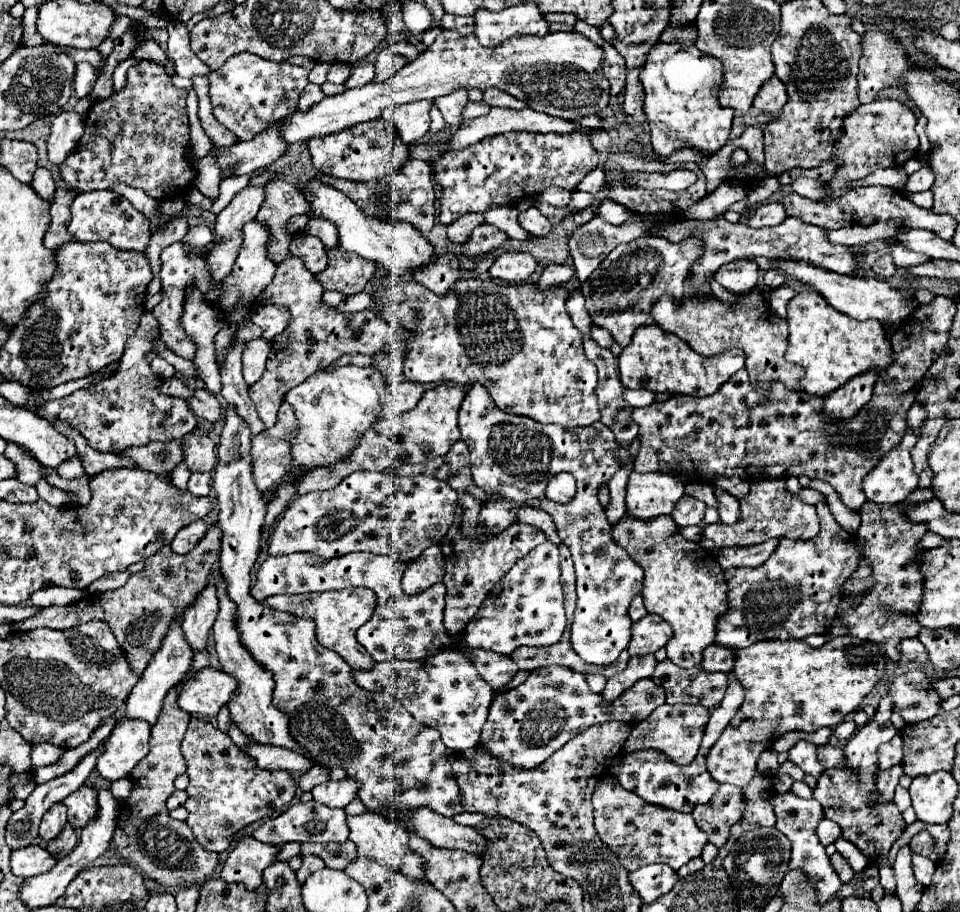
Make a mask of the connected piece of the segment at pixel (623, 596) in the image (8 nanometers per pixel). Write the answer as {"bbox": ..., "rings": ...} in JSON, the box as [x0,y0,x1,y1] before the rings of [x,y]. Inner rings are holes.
{"bbox":[459,385,643,665],"rings":[[[471,385],[471,389],[467,391],[465,401],[461,403],[461,409],[459,409],[459,429],[461,429],[461,439],[469,443],[471,475],[473,475],[475,485],[479,485],[487,493],[497,493],[503,497],[503,501],[499,501],[499,505],[497,505],[497,501],[495,501],[495,505],[493,503],[483,505],[485,509],[481,509],[479,519],[477,519],[479,525],[487,527],[489,533],[501,533],[507,525],[511,525],[511,521],[517,519],[515,513],[511,513],[513,507],[509,507],[509,503],[513,503],[513,501],[515,501],[515,505],[527,503],[527,505],[533,505],[533,507],[549,513],[555,521],[561,541],[571,549],[575,573],[577,573],[577,609],[575,609],[575,617],[573,617],[573,625],[571,625],[571,645],[585,663],[609,665],[609,663],[617,661],[619,653],[623,649],[627,649],[627,645],[631,641],[631,619],[627,615],[627,609],[629,609],[629,603],[633,601],[633,597],[641,591],[643,569],[629,557],[629,553],[625,553],[625,549],[621,549],[611,539],[611,525],[607,523],[605,511],[597,499],[599,489],[603,485],[607,485],[611,481],[611,477],[621,469],[621,463],[617,457],[619,445],[617,445],[617,439],[613,437],[613,431],[609,427],[601,425],[601,421],[595,421],[587,427],[561,429],[557,425],[541,425],[529,417],[505,413],[493,405],[493,399],[481,385]],[[559,471],[569,471],[577,479],[577,495],[575,495],[573,503],[569,503],[569,505],[559,505],[559,503],[551,503],[549,499],[545,499],[547,477],[553,473],[559,473]]]}

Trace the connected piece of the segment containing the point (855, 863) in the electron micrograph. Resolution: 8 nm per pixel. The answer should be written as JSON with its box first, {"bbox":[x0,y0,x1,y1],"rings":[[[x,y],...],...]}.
{"bbox":[835,837,869,873],"rings":[[[839,837],[835,841],[835,847],[849,861],[849,865],[855,869],[855,873],[861,873],[869,865],[869,859],[859,849],[855,849],[855,845],[849,845],[849,841],[845,841],[845,837]]]}

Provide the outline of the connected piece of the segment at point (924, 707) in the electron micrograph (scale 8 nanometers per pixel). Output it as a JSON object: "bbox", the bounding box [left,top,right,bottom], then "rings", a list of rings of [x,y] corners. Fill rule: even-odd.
{"bbox":[887,669,941,725],"rings":[[[917,669],[895,677],[887,695],[893,699],[893,711],[897,711],[909,725],[931,719],[941,707],[941,699],[933,691],[927,675]]]}

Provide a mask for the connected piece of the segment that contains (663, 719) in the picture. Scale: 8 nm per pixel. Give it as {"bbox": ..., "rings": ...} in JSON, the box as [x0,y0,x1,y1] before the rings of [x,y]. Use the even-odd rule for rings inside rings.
{"bbox":[625,705,709,765],"rings":[[[661,705],[645,721],[637,723],[631,731],[631,737],[625,741],[625,751],[639,749],[657,749],[663,751],[673,763],[689,765],[699,751],[705,725],[709,721],[709,709],[701,705]]]}

